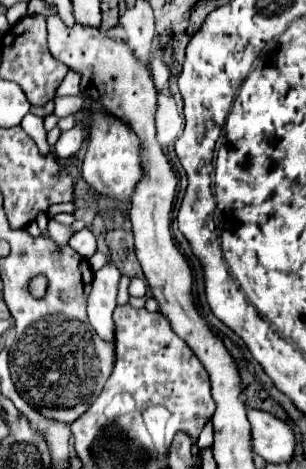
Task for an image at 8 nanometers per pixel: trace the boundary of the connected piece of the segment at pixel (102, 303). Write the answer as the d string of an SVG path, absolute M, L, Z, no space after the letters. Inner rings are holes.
M102 267L94 273L92 293L88 297L88 319L94 331L106 341L114 341L112 313L116 309L120 271L116 267Z

